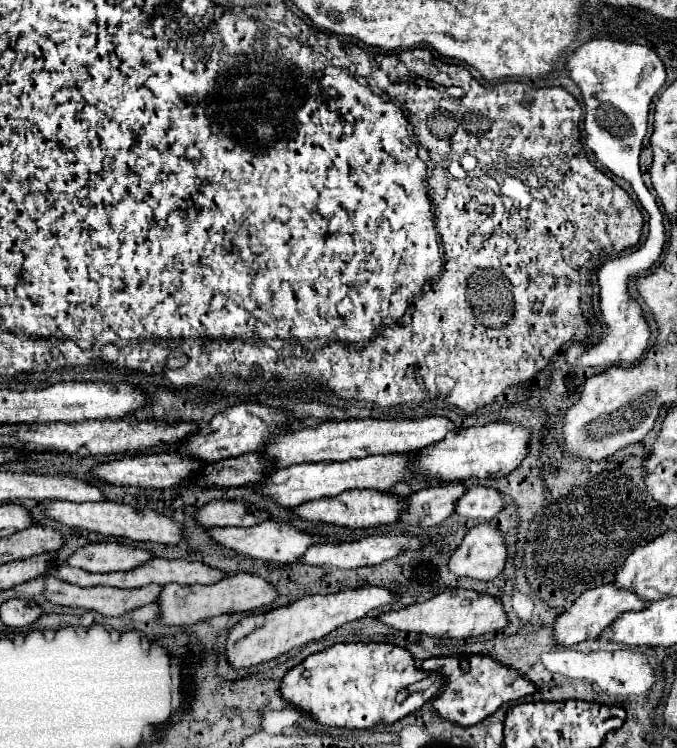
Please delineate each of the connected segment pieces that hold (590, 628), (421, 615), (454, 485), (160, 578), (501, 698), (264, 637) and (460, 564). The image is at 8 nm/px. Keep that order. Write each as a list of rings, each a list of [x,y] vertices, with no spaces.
[[[612,582],[604,584],[604,586],[598,586],[598,588],[592,588],[592,590],[586,590],[572,604],[572,608],[564,610],[556,618],[556,622],[554,622],[554,640],[560,646],[570,648],[570,646],[574,646],[578,642],[584,642],[584,640],[590,640],[590,638],[598,638],[620,614],[630,612],[630,610],[644,610],[646,606],[648,606],[646,600],[640,600],[636,594],[616,588]]]
[[[456,588],[456,590],[444,590],[442,594],[434,596],[432,600],[426,600],[424,604],[412,604],[408,608],[402,608],[398,612],[388,612],[384,616],[380,616],[380,620],[396,630],[404,630],[404,632],[420,632],[420,634],[428,634],[428,636],[444,636],[448,634],[448,638],[470,638],[470,636],[480,636],[492,630],[500,630],[508,624],[508,616],[502,608],[502,602],[490,594],[480,594],[474,590],[466,590],[466,588]]]
[[[462,480],[424,488],[408,496],[408,512],[400,516],[400,522],[412,526],[436,526],[454,514],[454,504],[466,490],[468,484]]]
[[[154,558],[154,560],[148,560],[148,562],[144,562],[142,566],[138,566],[134,570],[114,572],[114,574],[90,574],[86,570],[72,568],[68,564],[62,564],[58,568],[58,578],[64,580],[64,582],[76,584],[76,586],[116,586],[116,588],[140,588],[140,586],[146,586],[146,584],[152,584],[152,582],[160,584],[160,586],[166,586],[170,582],[176,582],[176,584],[216,584],[226,576],[228,576],[226,572],[220,572],[218,568],[210,568],[210,566],[202,564],[202,562],[164,560],[164,558]]]
[[[470,654],[468,660],[470,660],[468,672],[460,670],[458,656],[440,656],[440,658],[430,658],[430,660],[422,662],[424,670],[440,672],[444,676],[444,688],[434,698],[434,708],[442,718],[446,718],[450,722],[456,722],[460,726],[474,726],[474,724],[482,722],[484,718],[488,718],[490,714],[494,714],[502,704],[506,704],[510,700],[518,700],[526,694],[538,692],[538,688],[536,688],[536,684],[532,684],[532,680],[520,676],[516,670],[496,662],[490,656]]]
[[[366,586],[366,588],[342,590],[342,592],[326,594],[326,596],[320,596],[320,594],[304,596],[288,606],[274,608],[266,614],[246,616],[240,620],[240,624],[234,626],[234,630],[228,636],[228,644],[226,644],[228,662],[234,668],[248,668],[248,666],[254,666],[260,662],[268,662],[272,658],[278,658],[280,654],[286,654],[288,650],[292,650],[296,646],[304,646],[308,642],[320,640],[326,634],[330,634],[332,630],[336,630],[348,622],[360,620],[372,608],[378,608],[384,604],[394,604],[396,600],[400,600],[400,596],[390,592],[388,588]]]
[[[490,522],[474,526],[450,558],[450,570],[456,576],[494,580],[504,572],[508,558],[504,534]]]

